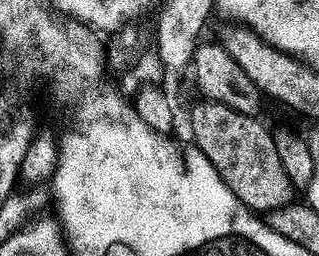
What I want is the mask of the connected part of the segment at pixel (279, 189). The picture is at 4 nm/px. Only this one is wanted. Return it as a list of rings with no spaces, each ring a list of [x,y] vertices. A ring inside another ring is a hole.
[[[199,102],[192,107],[192,135],[196,138],[195,146],[208,158],[210,165],[218,169],[222,181],[226,181],[226,185],[236,194],[238,201],[242,201],[253,213],[267,213],[293,202],[294,188],[290,177],[286,177],[286,169],[282,169],[273,132],[268,132],[255,115],[238,113],[221,103]]]

